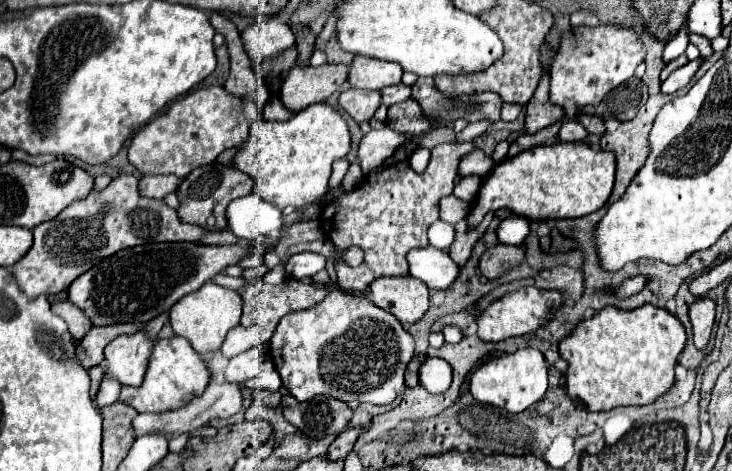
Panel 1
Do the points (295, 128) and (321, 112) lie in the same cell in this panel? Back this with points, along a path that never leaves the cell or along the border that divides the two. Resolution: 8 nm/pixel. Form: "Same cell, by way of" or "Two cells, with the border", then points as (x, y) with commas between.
Same cell, by way of (307, 116)

